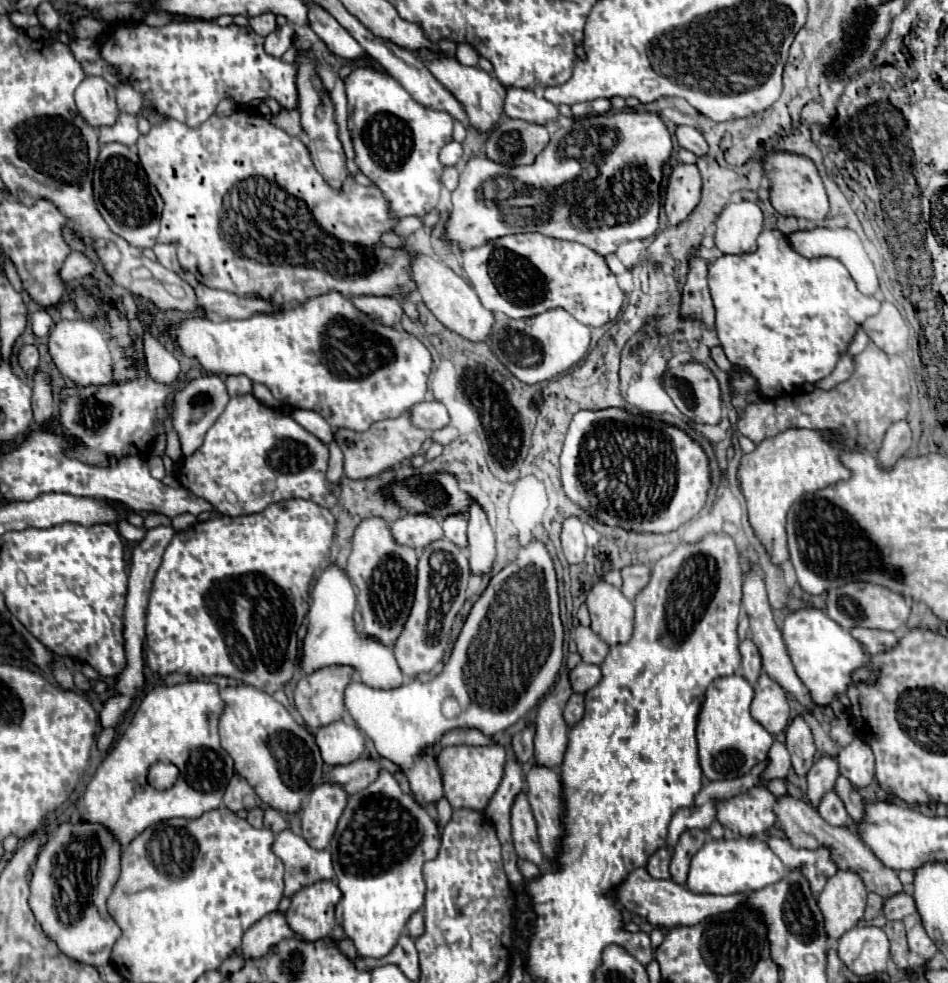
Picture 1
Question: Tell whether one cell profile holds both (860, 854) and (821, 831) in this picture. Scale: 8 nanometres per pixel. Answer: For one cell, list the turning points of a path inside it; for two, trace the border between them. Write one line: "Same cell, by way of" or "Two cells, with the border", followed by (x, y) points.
Same cell, by way of (841, 835)

